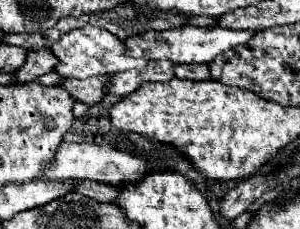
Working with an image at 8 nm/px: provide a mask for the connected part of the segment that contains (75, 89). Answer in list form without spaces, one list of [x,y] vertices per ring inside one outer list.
[[[107,76],[105,78],[87,78],[87,80],[61,80],[57,86],[67,90],[71,94],[73,100],[77,102],[85,102],[85,104],[97,104],[103,96],[105,90],[103,86],[107,84]]]

